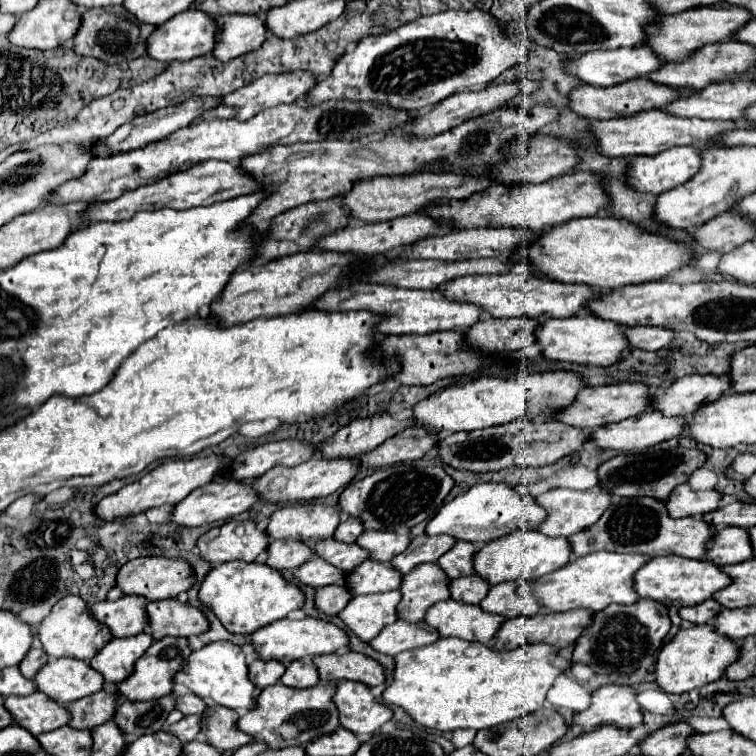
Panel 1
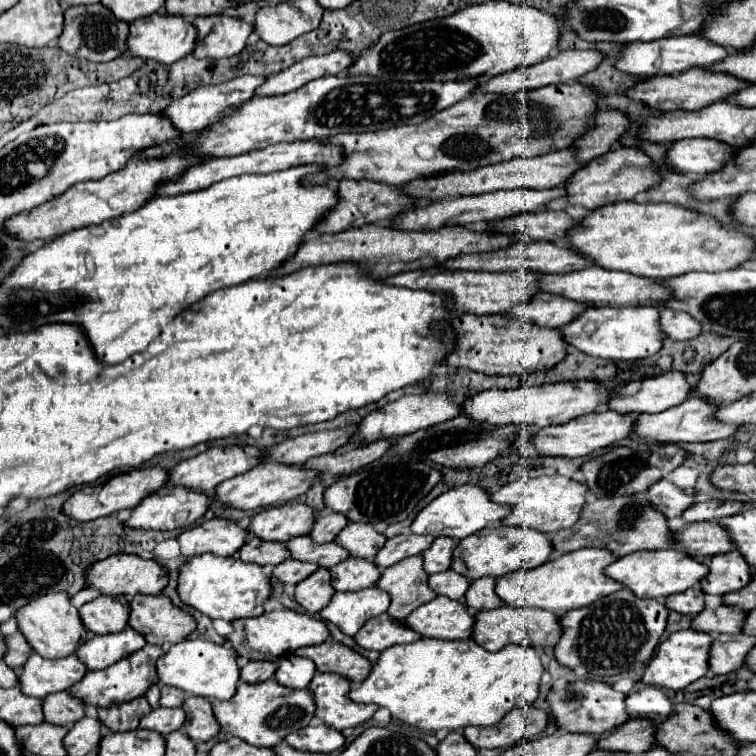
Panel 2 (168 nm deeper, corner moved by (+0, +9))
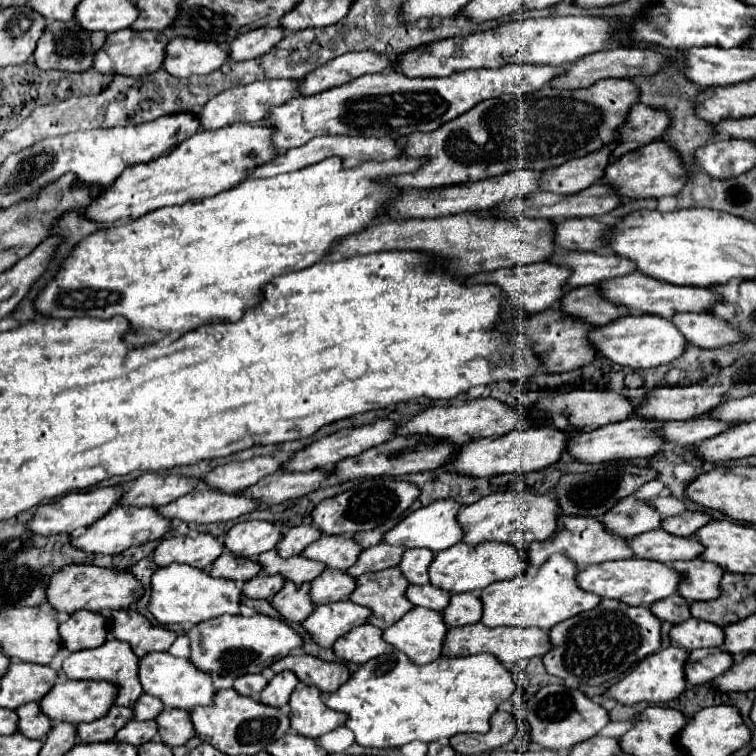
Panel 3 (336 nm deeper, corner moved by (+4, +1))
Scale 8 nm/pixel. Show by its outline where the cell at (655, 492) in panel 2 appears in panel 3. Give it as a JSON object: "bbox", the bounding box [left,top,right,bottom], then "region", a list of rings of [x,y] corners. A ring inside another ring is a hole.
{"bbox":[603,495,663,539],"region":[[[629,495],[621,499],[611,511],[607,511],[607,515],[603,517],[603,523],[609,531],[617,533],[619,537],[631,539],[639,533],[659,529],[663,523],[663,517],[647,501],[635,495]]]}

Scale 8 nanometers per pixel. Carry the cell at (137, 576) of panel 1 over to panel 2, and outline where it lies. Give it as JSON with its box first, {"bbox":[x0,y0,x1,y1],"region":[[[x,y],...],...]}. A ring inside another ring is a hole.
{"bbox":[85,555,167,597],"region":[[[111,555],[85,569],[85,585],[97,589],[101,595],[125,595],[125,597],[133,597],[137,593],[157,595],[167,585],[167,571],[153,559],[145,561],[137,555]]]}

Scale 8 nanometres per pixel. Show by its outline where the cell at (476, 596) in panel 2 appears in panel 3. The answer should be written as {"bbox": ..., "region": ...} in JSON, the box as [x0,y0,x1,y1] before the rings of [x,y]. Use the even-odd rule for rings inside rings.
{"bbox":[443,593,483,627],"region":[[[475,593],[451,595],[449,607],[443,611],[443,619],[449,627],[479,623],[483,617],[483,605]]]}

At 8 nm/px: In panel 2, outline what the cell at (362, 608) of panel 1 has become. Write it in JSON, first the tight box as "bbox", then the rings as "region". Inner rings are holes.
{"bbox":[319,587,389,635],"region":[[[367,587],[355,593],[335,593],[327,607],[319,611],[321,619],[331,621],[345,635],[357,633],[365,621],[381,615],[389,607],[389,597],[377,587]]]}

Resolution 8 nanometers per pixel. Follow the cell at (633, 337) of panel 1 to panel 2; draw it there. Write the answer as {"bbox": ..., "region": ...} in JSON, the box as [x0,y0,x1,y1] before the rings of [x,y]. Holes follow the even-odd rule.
{"bbox":[661,307,703,341],"region":[[[663,307],[661,321],[663,321],[663,333],[667,333],[667,337],[671,337],[675,341],[695,339],[697,335],[703,333],[703,327],[699,321],[695,321],[689,313],[683,313],[677,309]]]}

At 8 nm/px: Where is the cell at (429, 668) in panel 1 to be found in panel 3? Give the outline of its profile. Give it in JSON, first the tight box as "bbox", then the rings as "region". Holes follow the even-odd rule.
{"bbox":[325,651,517,747],"region":[[[391,651],[375,657],[359,667],[351,679],[331,693],[325,701],[329,709],[349,715],[347,727],[355,733],[355,741],[365,747],[401,747],[411,741],[439,741],[457,733],[487,733],[489,719],[495,713],[495,695],[509,699],[517,691],[511,669],[491,655],[467,655],[467,657],[439,657],[427,665],[415,665],[405,653]]]}

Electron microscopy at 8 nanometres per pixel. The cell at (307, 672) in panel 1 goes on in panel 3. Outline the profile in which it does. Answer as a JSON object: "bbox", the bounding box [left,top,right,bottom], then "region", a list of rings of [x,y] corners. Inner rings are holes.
{"bbox":[261,671,299,707],"region":[[[283,671],[283,673],[277,673],[269,685],[263,689],[261,693],[261,699],[265,705],[275,705],[275,707],[285,707],[291,693],[295,691],[295,685],[299,683],[299,679],[291,673],[291,671]]]}

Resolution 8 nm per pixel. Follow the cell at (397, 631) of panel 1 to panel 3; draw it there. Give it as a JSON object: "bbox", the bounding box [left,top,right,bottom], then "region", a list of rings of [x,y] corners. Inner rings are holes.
{"bbox":[333,623,393,663],"region":[[[365,623],[355,627],[353,631],[349,631],[345,637],[341,637],[339,641],[335,641],[333,649],[335,655],[343,661],[351,661],[351,663],[367,663],[369,659],[375,659],[383,653],[393,651],[391,645],[387,645],[387,641],[383,641],[383,631]]]}

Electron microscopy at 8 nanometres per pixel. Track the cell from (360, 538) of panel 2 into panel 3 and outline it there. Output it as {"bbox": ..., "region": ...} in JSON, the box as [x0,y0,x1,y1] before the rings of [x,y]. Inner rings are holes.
{"bbox":[301,535,363,571],"region":[[[323,535],[319,541],[311,543],[301,555],[307,559],[313,559],[313,561],[321,561],[329,569],[347,571],[351,565],[355,565],[361,551],[363,551],[363,547],[353,537]]]}

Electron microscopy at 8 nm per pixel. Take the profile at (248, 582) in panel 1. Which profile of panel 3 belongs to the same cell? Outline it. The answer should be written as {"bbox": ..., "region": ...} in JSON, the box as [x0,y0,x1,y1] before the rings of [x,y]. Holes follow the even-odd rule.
{"bbox":[149,565,241,625],"region":[[[167,565],[159,567],[153,577],[153,593],[149,601],[149,609],[155,615],[155,619],[161,625],[169,623],[181,623],[181,625],[197,625],[207,619],[215,619],[221,615],[239,615],[239,605],[241,605],[241,583],[235,581],[223,581],[217,577],[211,577],[203,569],[195,569],[191,565]]]}

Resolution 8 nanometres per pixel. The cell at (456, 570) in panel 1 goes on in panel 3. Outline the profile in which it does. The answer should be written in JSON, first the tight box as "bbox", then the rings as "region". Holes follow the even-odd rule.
{"bbox":[399,549,435,585],"region":[[[407,549],[399,567],[401,567],[403,575],[409,579],[409,583],[425,585],[425,583],[429,583],[427,569],[433,559],[435,559],[435,555],[429,549]]]}

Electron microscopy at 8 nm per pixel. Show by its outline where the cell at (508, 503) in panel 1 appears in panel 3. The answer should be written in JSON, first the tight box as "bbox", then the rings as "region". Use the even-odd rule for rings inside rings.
{"bbox":[385,499,463,553],"region":[[[439,499],[427,507],[421,507],[417,511],[413,511],[411,515],[407,515],[397,527],[393,527],[391,531],[385,533],[385,543],[389,545],[401,545],[401,547],[425,547],[431,549],[433,553],[437,551],[445,551],[449,547],[453,547],[455,543],[463,541],[463,529],[457,521],[457,513],[463,505],[457,505],[457,501],[451,499]]]}

